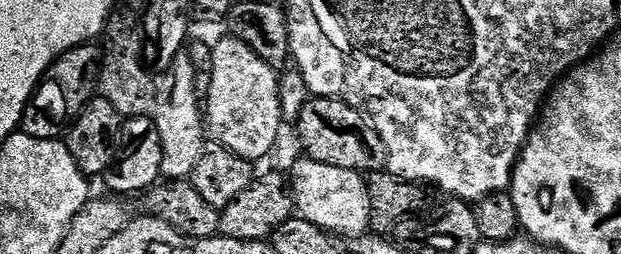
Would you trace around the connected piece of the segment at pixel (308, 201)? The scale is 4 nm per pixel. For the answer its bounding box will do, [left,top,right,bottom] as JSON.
[291,157,371,237]

